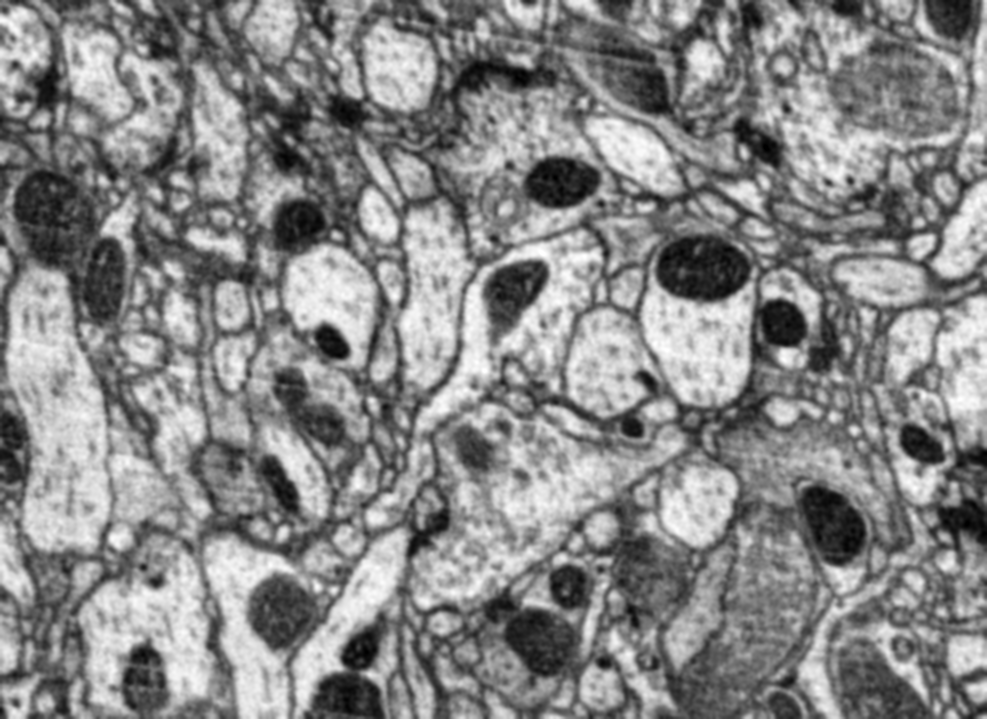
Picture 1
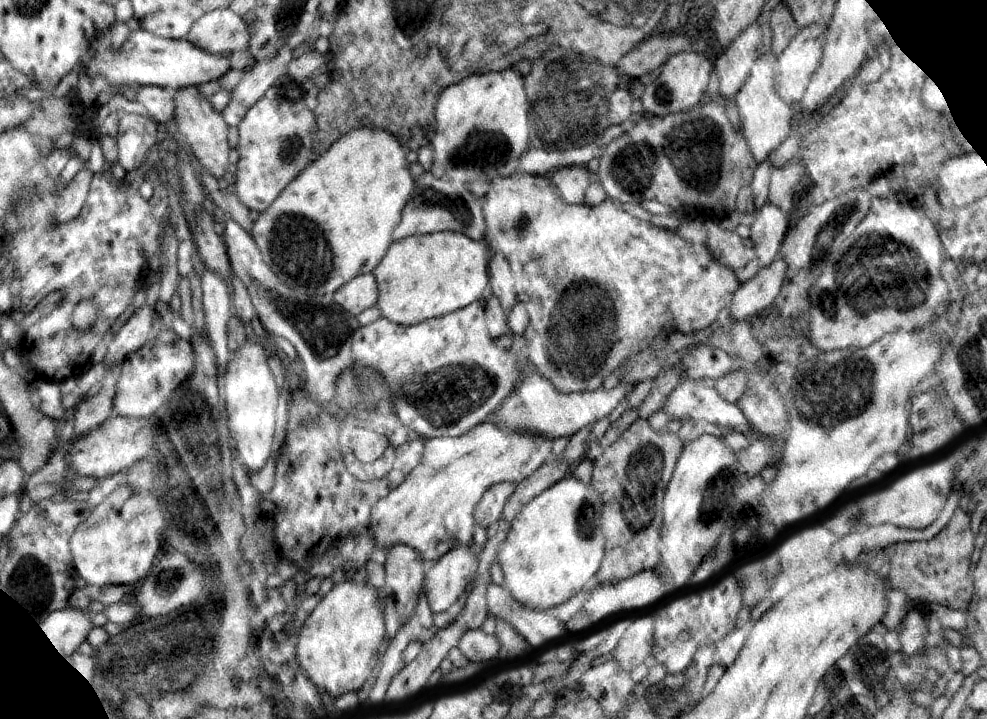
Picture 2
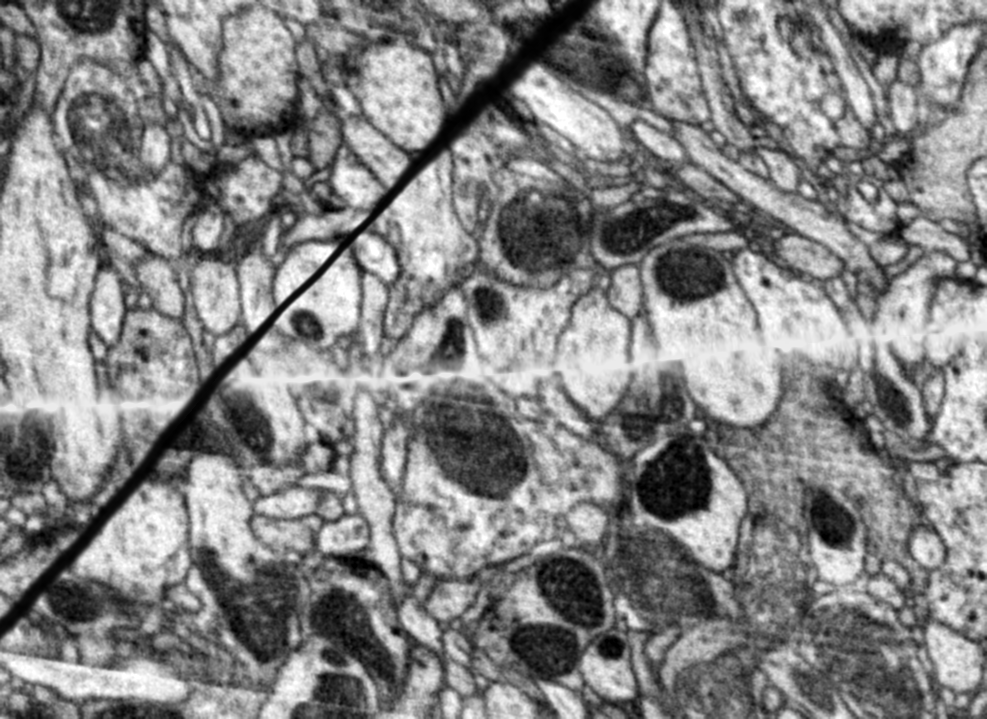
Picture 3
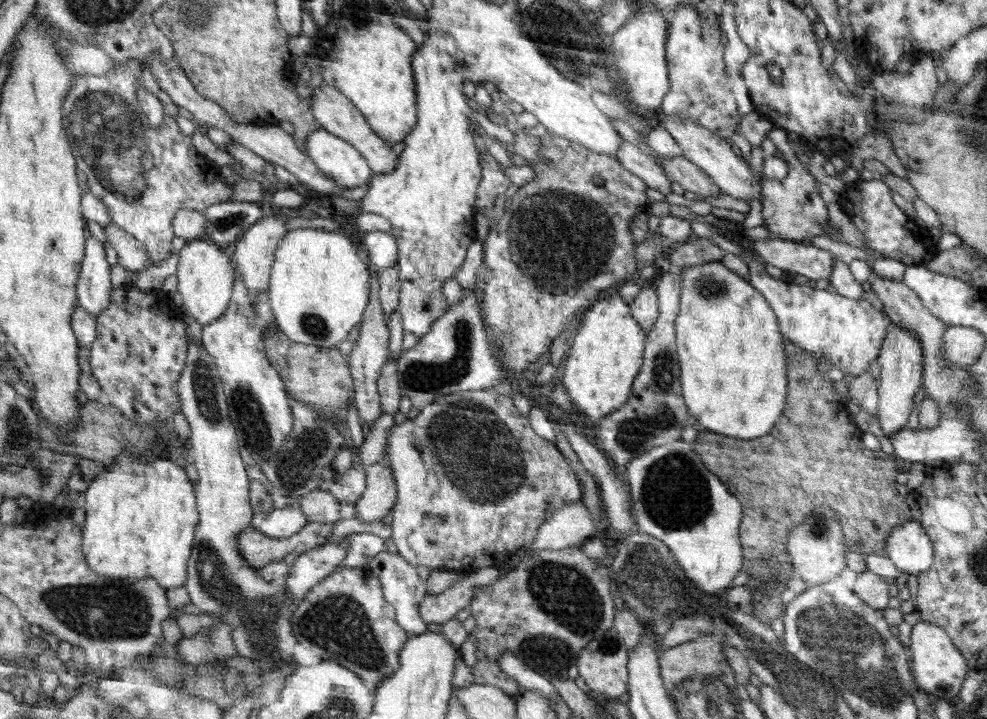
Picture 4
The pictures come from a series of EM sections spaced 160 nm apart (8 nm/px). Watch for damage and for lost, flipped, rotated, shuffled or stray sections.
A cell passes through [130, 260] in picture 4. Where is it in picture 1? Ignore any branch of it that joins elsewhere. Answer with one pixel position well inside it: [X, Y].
[180, 315]

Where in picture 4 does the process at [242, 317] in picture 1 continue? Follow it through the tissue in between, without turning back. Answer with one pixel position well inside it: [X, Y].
[206, 278]

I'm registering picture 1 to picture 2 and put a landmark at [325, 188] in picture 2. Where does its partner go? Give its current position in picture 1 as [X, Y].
[736, 333]

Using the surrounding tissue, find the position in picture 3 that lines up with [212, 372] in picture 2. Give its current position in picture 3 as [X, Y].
[643, 119]

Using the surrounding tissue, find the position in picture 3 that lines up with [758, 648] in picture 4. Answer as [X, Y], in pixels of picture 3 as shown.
[763, 645]

